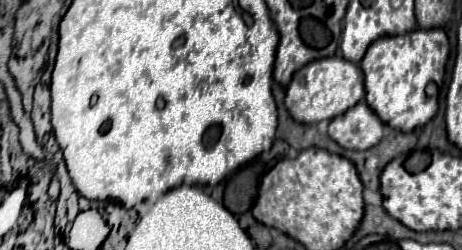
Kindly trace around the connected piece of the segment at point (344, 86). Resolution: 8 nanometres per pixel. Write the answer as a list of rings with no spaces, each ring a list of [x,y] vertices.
[[[326,57],[316,59],[298,69],[294,73],[288,89],[284,105],[288,113],[298,123],[318,123],[322,119],[332,119],[336,115],[342,115],[346,109],[350,109],[354,103],[358,103],[364,97],[364,73],[358,65],[352,61],[346,61],[344,57]]]

